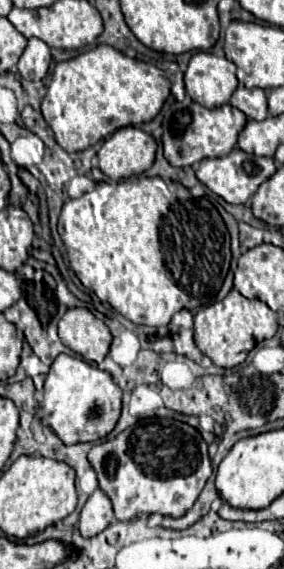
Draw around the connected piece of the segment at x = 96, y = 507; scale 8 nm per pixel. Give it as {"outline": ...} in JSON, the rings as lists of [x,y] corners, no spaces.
{"outline":[[[96,488],[80,512],[80,534],[86,538],[96,536],[112,520],[114,520],[114,512],[112,512],[110,498],[100,488]]]}

